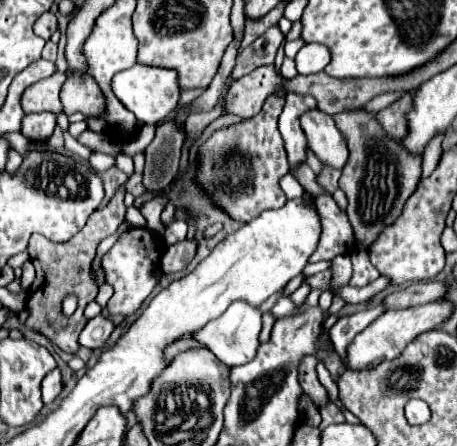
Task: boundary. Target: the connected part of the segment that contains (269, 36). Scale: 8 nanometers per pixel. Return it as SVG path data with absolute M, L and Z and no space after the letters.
M278 25L268 27L250 47L246 47L238 53L236 65L232 69L234 79L240 79L242 75L248 75L250 71L254 71L260 65L274 63L276 49L280 47L282 41L284 41L284 35L282 35L280 27Z

